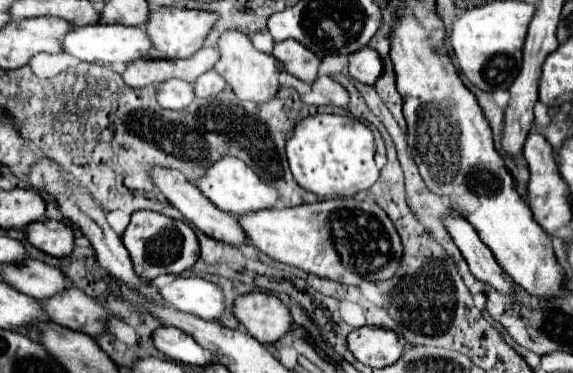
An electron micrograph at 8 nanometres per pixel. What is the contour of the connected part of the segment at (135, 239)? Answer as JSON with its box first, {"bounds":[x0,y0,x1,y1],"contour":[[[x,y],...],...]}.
{"bounds":[122,210,200,278],"contour":[[[138,210],[132,214],[122,242],[126,242],[130,258],[134,258],[134,266],[138,266],[138,274],[146,274],[146,278],[156,278],[160,274],[184,274],[200,256],[198,238],[188,224],[148,210]]]}

